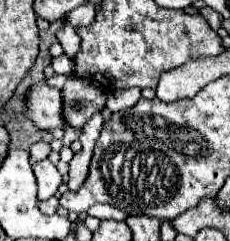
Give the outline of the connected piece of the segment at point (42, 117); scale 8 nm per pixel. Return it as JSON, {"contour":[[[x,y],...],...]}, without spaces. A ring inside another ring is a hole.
{"contour":[[[46,83],[32,85],[28,93],[28,117],[40,129],[66,129],[62,117],[62,91]]]}

